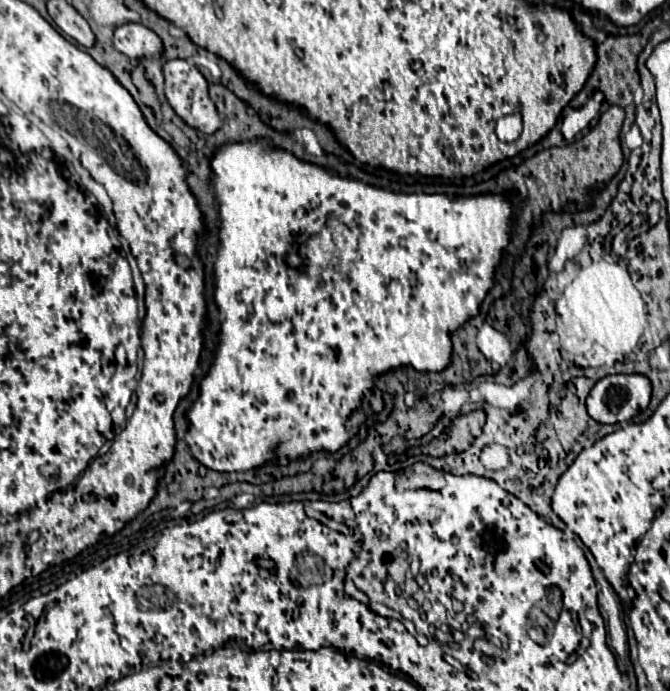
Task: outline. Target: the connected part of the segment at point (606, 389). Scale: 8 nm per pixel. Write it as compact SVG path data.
M612 374L596 382L586 398L590 418L600 424L618 424L634 418L650 402L650 380L642 374Z

